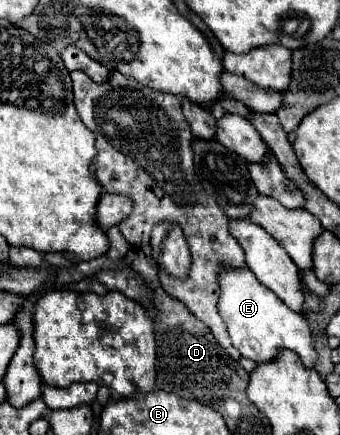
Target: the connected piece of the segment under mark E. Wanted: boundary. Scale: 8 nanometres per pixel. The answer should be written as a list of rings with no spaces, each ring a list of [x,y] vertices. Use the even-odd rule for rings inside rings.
[[[223,269],[219,283],[221,283],[219,313],[229,329],[233,345],[239,349],[243,357],[255,363],[269,363],[279,357],[281,349],[289,349],[295,355],[299,355],[305,369],[315,369],[317,351],[313,331],[303,315],[291,311],[271,289],[263,287],[249,269],[243,271]]]

